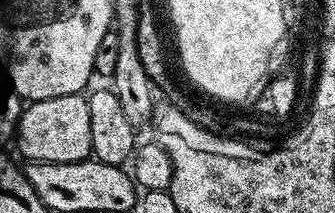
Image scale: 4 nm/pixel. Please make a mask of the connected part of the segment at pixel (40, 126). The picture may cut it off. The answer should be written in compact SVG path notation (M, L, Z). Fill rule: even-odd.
M83 94L29 102L18 124L20 151L34 163L83 163L92 155L90 105Z

